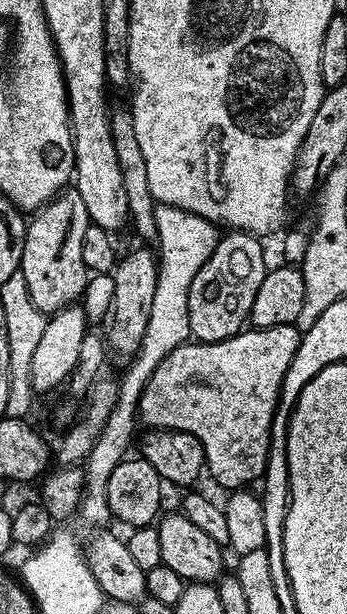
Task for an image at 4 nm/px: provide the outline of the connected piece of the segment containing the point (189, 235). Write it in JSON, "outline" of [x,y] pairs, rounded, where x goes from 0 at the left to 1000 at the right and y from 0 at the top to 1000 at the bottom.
{"outline":[[[478,332],[452,334],[447,368],[458,368],[458,394],[447,399],[452,458],[447,485],[435,492],[435,520],[424,523],[424,544],[412,544],[412,564],[401,564],[383,585],[357,594],[352,606],[360,607],[343,612],[331,668],[320,668],[320,681],[308,681],[308,694],[297,694],[297,707],[285,707],[285,720],[274,720],[239,762],[245,793],[228,840],[245,847],[265,840],[305,849],[317,845],[314,819],[303,809],[308,779],[320,779],[326,757],[363,741],[360,728],[383,713],[383,689],[392,692],[401,684],[395,658],[406,653],[406,638],[435,609],[447,609],[447,596],[458,596],[458,590],[470,590],[470,583],[481,583],[493,570],[548,552],[539,485],[550,459],[562,459],[562,446],[585,440],[585,427],[597,427],[597,420],[620,414],[620,401],[640,388],[628,366],[611,365],[597,355]]]}

